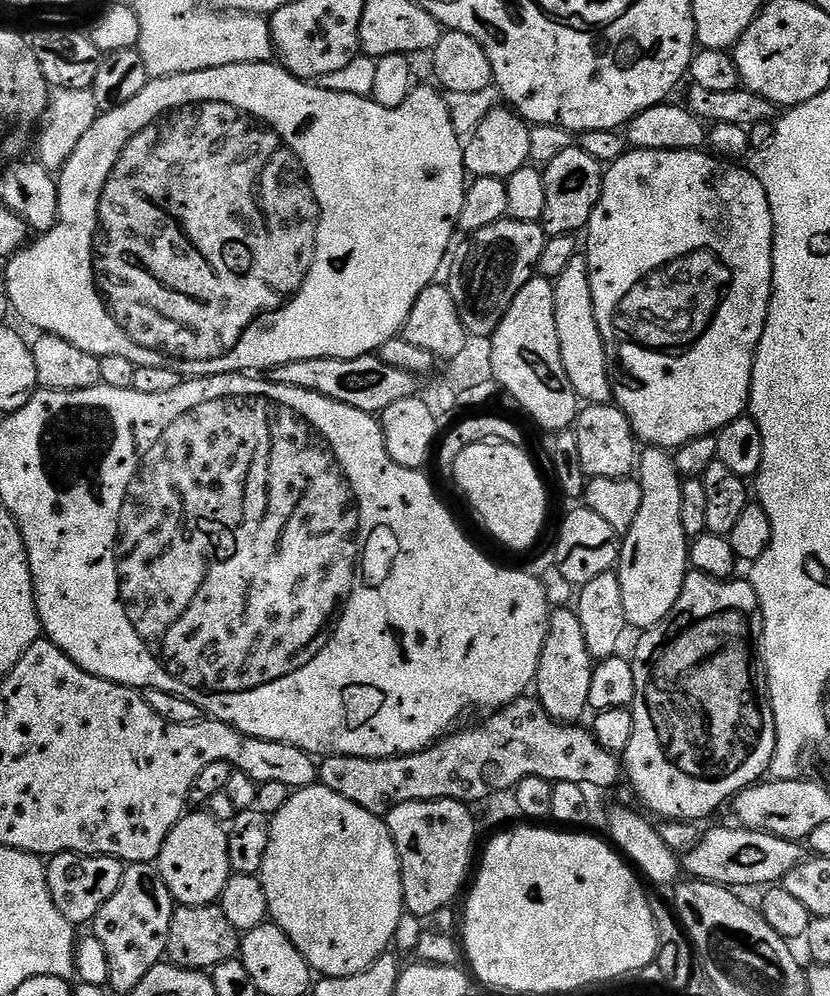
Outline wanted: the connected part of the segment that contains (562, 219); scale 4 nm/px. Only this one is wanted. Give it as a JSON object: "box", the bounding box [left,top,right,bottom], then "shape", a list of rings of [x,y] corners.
{"box":[542,146,605,237],"shape":[[[571,146],[551,157],[543,173],[546,182],[546,210],[542,221],[545,237],[583,233],[602,194],[605,174],[602,164],[591,157],[586,150],[579,146]]]}

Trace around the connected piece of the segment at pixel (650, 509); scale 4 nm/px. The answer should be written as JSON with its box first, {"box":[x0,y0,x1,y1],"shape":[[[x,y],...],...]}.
{"box":[618,447,690,630],"shape":[[[645,447],[638,456],[638,479],[642,486],[642,506],[634,517],[634,526],[623,533],[618,575],[622,582],[622,610],[634,629],[647,630],[662,622],[690,571],[690,537],[682,530],[682,477],[671,451]]]}

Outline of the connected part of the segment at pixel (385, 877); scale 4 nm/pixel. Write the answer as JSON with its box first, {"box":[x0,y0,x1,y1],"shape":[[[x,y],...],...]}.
{"box":[260,782,406,978],"shape":[[[319,782],[310,785],[308,788],[298,788],[293,791],[291,798],[278,810],[276,816],[270,820],[270,846],[266,846],[266,858],[262,858],[262,870],[260,871],[262,890],[266,890],[266,902],[268,903],[268,914],[271,923],[276,924],[298,946],[302,958],[308,960],[308,965],[313,973],[321,977],[342,978],[362,974],[380,956],[389,951],[392,939],[400,928],[400,919],[406,916],[404,907],[404,891],[402,890],[402,874],[400,873],[400,859],[398,850],[394,846],[394,838],[390,834],[387,823],[381,817],[370,814],[370,810],[362,810],[350,798],[342,798],[342,794],[334,794],[325,784]]]}

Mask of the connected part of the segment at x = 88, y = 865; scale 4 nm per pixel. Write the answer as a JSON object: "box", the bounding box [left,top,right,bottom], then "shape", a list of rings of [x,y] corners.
{"box":[46,852,126,926],"shape":[[[63,852],[51,857],[46,867],[54,906],[58,906],[58,910],[73,926],[88,926],[98,914],[98,910],[102,910],[102,906],[110,902],[114,890],[122,886],[126,865],[123,860],[113,856],[83,856],[77,852]]]}

